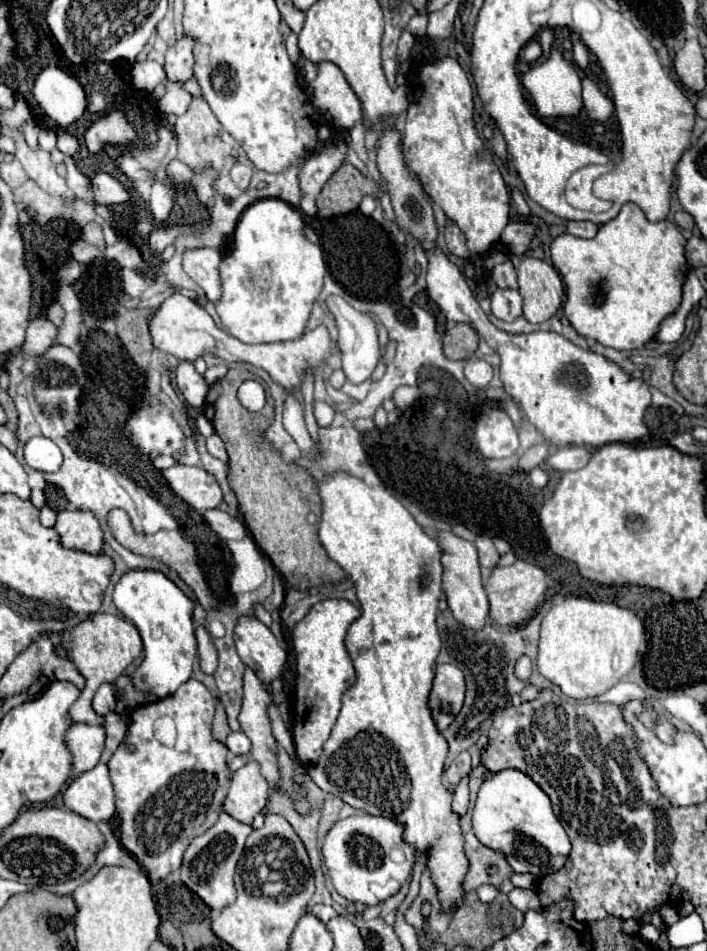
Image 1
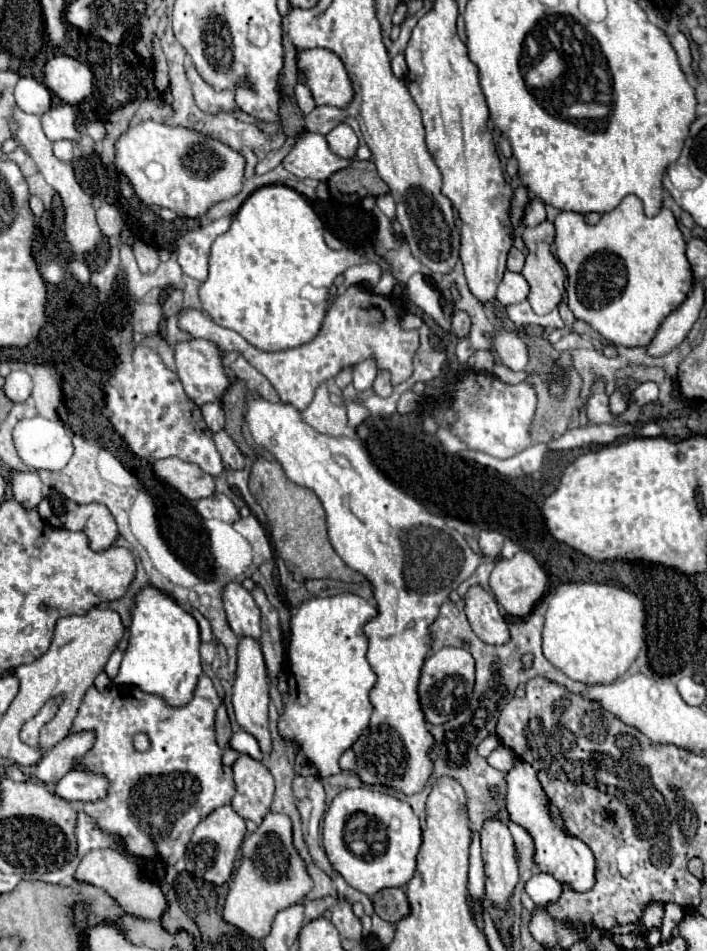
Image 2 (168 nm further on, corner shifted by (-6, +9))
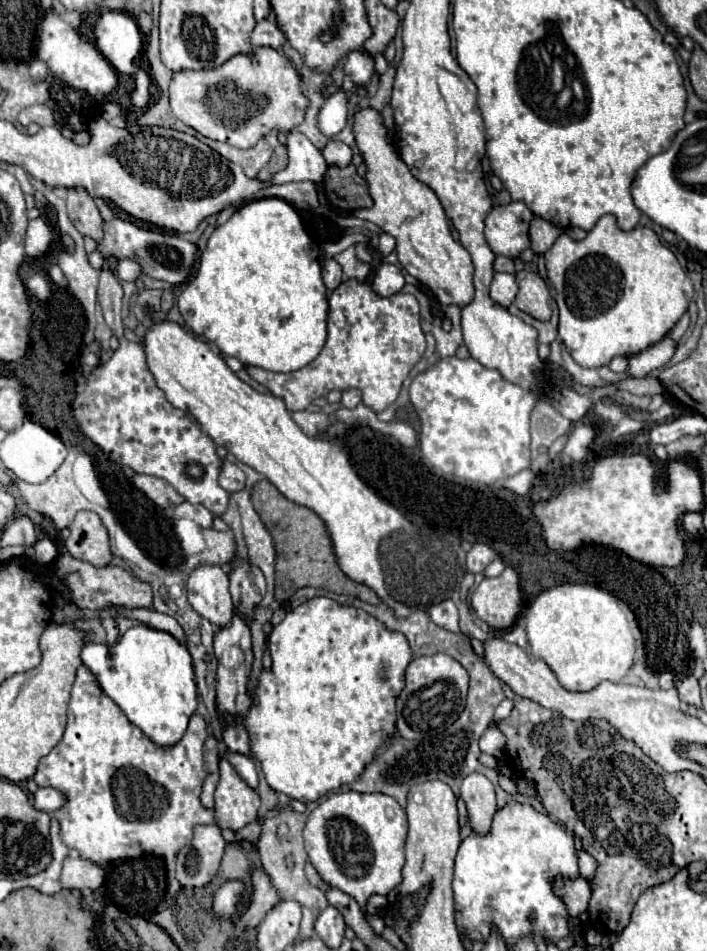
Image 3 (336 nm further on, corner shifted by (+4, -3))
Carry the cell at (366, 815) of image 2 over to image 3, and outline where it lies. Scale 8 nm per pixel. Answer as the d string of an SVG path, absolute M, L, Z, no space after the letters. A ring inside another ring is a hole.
M354 790L338 792L328 796L318 804L316 810L310 812L308 822L304 826L304 846L310 858L310 864L318 870L318 874L334 888L350 894L362 908L364 902L372 894L386 896L402 882L404 868L404 840L408 832L408 822L402 806L386 794L362 794Z

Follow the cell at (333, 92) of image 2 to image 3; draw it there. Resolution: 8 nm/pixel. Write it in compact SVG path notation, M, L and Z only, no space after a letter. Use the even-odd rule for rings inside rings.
M256 48L252 54L236 54L212 70L180 70L170 82L170 108L176 118L200 134L236 148L252 148L272 130L290 132L300 126L308 108L308 98L300 90L300 76L292 62L274 48Z

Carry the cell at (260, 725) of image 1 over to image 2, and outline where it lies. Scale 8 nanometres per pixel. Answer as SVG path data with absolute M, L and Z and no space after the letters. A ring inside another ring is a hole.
M242 638L238 646L238 670L236 670L232 704L234 704L236 722L258 740L264 756L270 756L270 750L272 750L272 736L268 730L268 702L270 702L268 676L266 676L266 666L264 666L260 644L252 638Z

